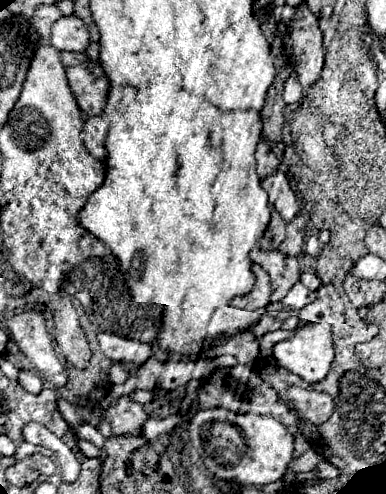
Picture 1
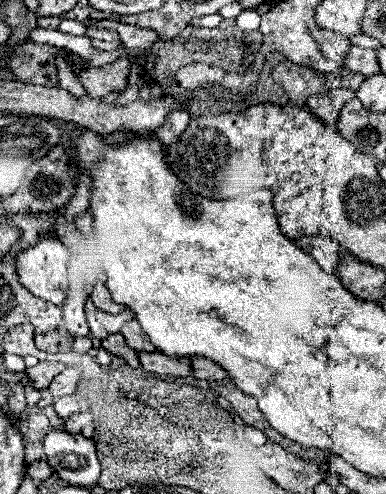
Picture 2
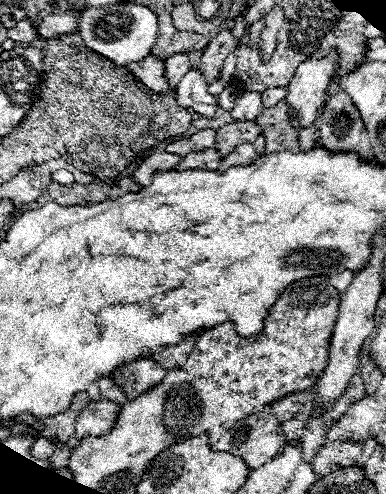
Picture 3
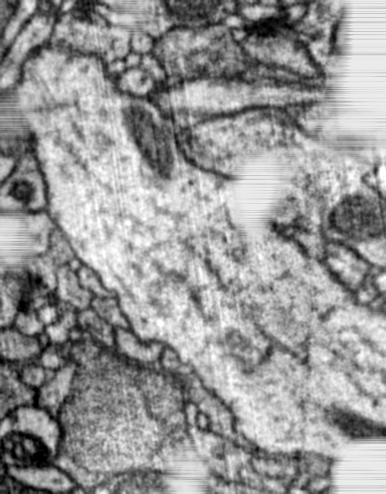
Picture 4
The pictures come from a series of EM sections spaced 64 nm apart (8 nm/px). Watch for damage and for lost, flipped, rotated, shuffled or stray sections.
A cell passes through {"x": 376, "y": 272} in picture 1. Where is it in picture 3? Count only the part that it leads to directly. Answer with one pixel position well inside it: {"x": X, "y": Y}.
{"x": 190, "y": 91}

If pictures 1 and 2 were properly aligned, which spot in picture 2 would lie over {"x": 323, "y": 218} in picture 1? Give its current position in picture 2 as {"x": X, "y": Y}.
{"x": 124, "y": 384}

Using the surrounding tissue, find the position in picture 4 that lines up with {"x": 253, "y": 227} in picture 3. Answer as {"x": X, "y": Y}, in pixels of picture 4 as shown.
{"x": 153, "y": 234}

